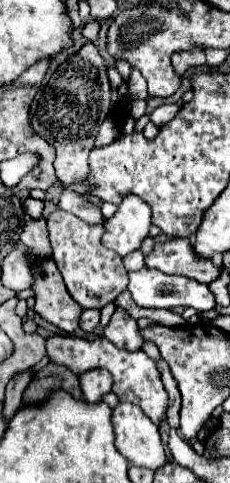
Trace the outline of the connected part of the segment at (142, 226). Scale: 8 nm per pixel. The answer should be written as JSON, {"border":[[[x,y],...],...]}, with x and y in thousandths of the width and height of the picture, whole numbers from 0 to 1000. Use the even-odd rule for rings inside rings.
{"border":[[[561,400],[535,408],[483,453],[457,453],[457,487],[439,503],[517,524],[526,532],[604,516],[622,495],[648,487],[657,429],[596,404]]]}

